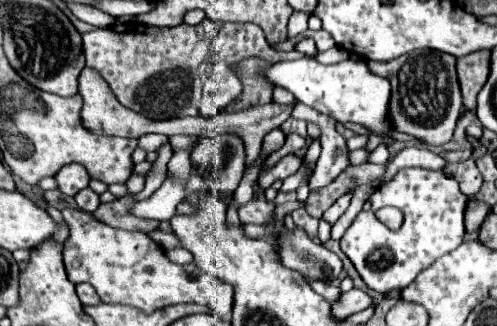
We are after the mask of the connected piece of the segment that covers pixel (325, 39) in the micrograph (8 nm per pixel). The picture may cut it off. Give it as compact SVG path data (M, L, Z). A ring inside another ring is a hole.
M306 30L302 36L306 36L306 38L314 38L318 52L324 52L324 50L328 50L328 48L332 48L332 46L336 45L332 36L330 36L330 34L326 34L324 30L318 30L318 32Z

